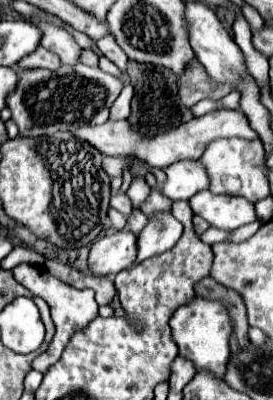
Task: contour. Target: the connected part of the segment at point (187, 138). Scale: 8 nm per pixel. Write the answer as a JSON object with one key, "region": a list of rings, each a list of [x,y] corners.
{"region":[[[217,109],[213,113],[207,113],[203,117],[193,117],[191,121],[165,131],[161,135],[155,137],[143,137],[139,131],[135,131],[131,127],[129,121],[107,121],[103,125],[83,125],[75,131],[75,135],[79,135],[79,139],[91,143],[93,147],[97,147],[103,155],[133,155],[145,163],[149,163],[151,167],[159,167],[165,169],[171,163],[183,161],[183,159],[199,159],[207,147],[207,143],[211,143],[213,139],[221,139],[221,137],[239,137],[239,139],[257,139],[257,133],[249,127],[247,117],[243,115],[243,111],[229,111],[229,109]]]}

